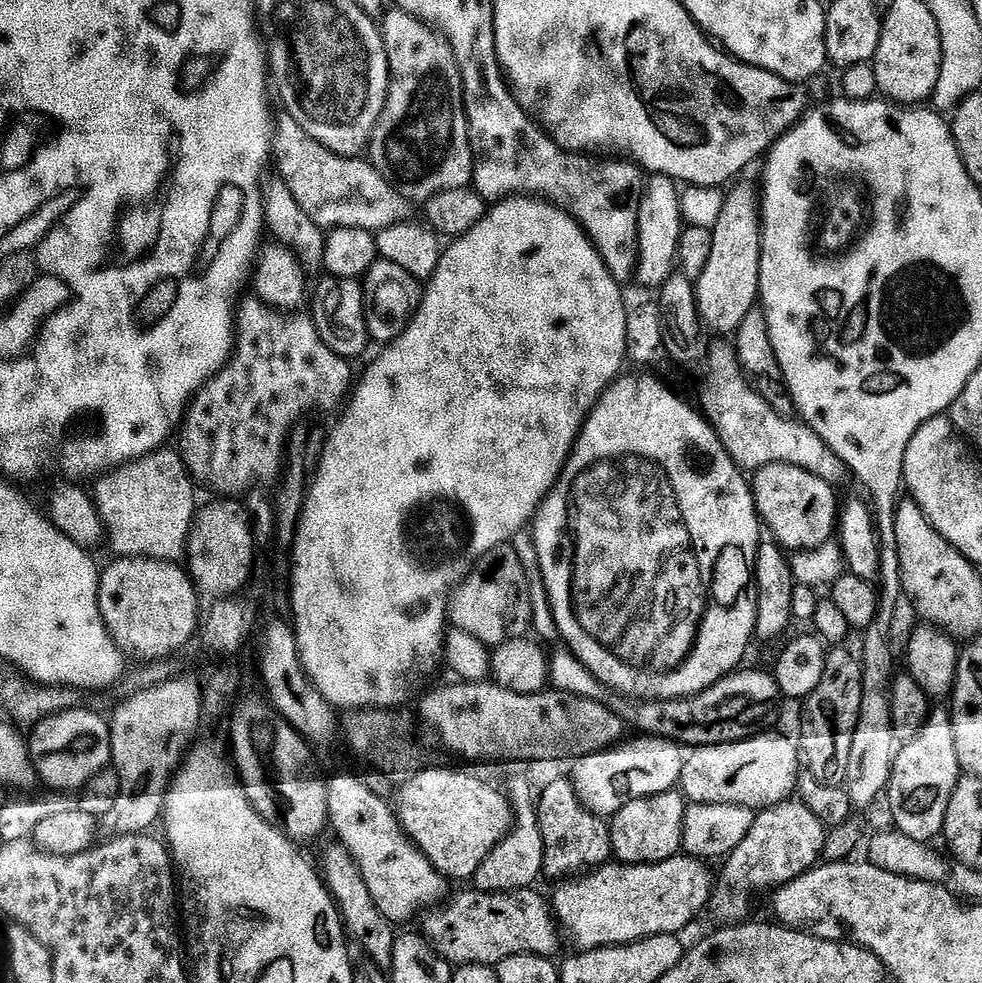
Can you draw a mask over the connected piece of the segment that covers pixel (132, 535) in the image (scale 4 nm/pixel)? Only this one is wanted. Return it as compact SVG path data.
M165 446L158 452L151 452L141 460L134 460L107 474L101 475L95 481L94 503L104 524L106 544L116 551L117 557L148 556L151 560L167 560L176 562L185 555L188 542L188 532L192 529L192 517L197 511L198 503L192 497L194 480L184 466L184 460L179 451Z

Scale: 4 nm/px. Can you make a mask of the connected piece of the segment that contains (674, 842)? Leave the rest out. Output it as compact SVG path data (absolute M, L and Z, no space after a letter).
M679 791L638 798L611 817L612 853L621 864L657 864L681 851L686 801Z

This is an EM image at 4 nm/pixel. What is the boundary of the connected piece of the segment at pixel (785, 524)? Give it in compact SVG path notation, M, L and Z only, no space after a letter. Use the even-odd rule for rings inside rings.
M771 464L755 469L751 477L752 497L756 499L756 510L765 525L772 527L775 543L789 553L813 552L823 544L833 539L838 528L838 504L836 506L836 491L833 485L828 484L818 474L810 474L810 470L802 470L798 466L789 464Z

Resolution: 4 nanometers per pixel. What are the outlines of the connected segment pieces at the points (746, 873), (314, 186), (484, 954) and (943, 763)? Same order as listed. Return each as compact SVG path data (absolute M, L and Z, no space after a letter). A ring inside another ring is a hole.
M793 798L774 808L761 811L750 826L750 834L723 861L726 888L714 896L716 916L724 926L745 923L748 916L748 895L763 888L775 890L797 880L803 872L817 865L824 851L826 829L818 817L799 799Z
M281 120L273 139L279 177L289 186L300 208L321 229L360 229L378 234L382 229L405 223L411 217L411 203L398 194L369 161L338 156L306 136L293 120Z
M531 887L520 888L517 892L460 892L439 910L423 917L423 935L432 949L453 966L495 966L519 952L526 952L529 956L555 957L562 932L551 903L545 897L543 900L536 891Z
M947 711L935 712L905 743L908 745L897 751L886 793L894 828L910 839L923 842L932 842L943 833L946 806L950 806L950 794L954 794L962 775L954 750L952 717Z

